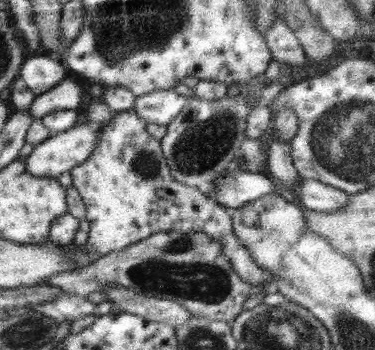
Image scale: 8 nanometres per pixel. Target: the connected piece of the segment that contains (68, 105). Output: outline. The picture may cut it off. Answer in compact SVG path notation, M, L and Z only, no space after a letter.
M63 78L49 91L36 96L29 106L33 121L59 110L76 109L83 103L83 87L73 78Z

